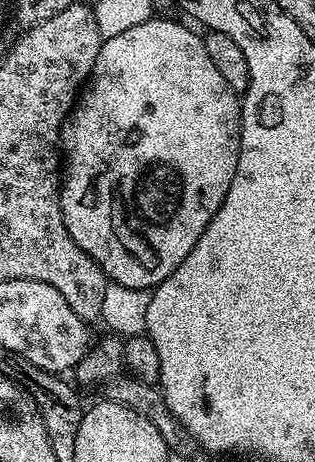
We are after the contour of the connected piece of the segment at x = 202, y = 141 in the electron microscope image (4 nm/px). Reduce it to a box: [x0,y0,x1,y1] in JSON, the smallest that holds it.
[59,18,241,290]

